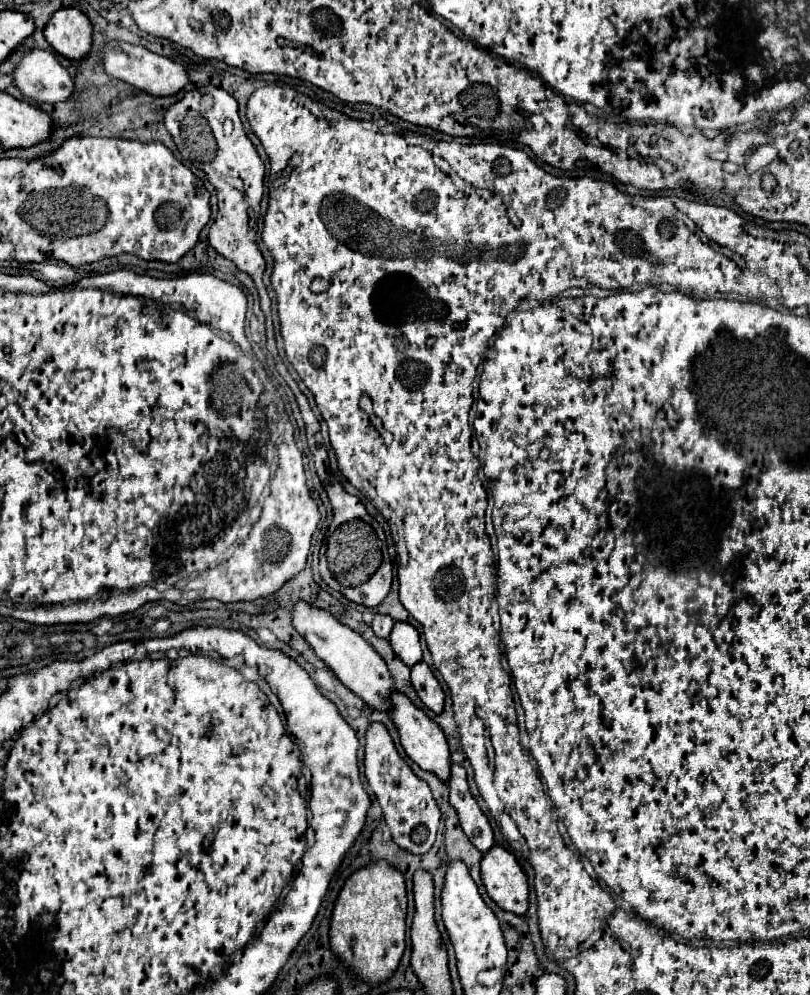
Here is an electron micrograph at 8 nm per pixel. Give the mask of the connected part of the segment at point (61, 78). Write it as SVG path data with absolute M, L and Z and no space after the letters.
M49 50L27 52L15 70L15 84L27 98L51 104L69 100L75 90L73 76Z

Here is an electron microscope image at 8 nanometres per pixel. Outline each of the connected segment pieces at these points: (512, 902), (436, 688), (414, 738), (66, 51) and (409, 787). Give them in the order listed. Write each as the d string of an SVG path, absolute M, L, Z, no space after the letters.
M493 846L481 860L481 878L487 894L503 910L525 916L529 908L529 880L511 852Z
M425 662L415 664L411 668L411 680L413 680L413 688L419 694L421 702L435 714L441 714L443 704L445 704L445 692L439 680L435 678L435 674L431 672L431 668Z
M399 692L393 694L393 708L389 710L389 716L393 718L393 722L399 730L401 744L403 744L405 752L409 754L409 758L415 764L419 764L423 770L437 774L439 780L449 784L449 780L451 780L451 752L449 752L449 744L447 744L443 730L423 710L419 710L407 696L401 696Z
M63 8L45 28L47 42L69 60L85 60L93 46L93 24L79 8Z
M371 724L365 738L365 776L379 798L379 804L383 808L385 822L391 830L393 842L401 848L413 852L413 854L425 854L431 850L435 842L435 834L439 828L439 806L431 794L431 788L425 780L417 778L411 770L411 766L399 756L393 738L389 736L387 728L383 724Z

